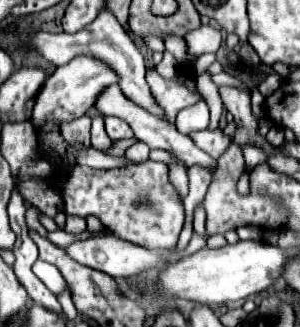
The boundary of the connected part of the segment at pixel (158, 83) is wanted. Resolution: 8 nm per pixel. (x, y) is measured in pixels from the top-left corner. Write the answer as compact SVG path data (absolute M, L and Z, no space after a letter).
M157 69L147 71L147 83L151 87L153 97L165 109L169 121L175 121L177 113L185 107L191 107L203 99L197 89L189 89L181 79L165 79L157 73Z

